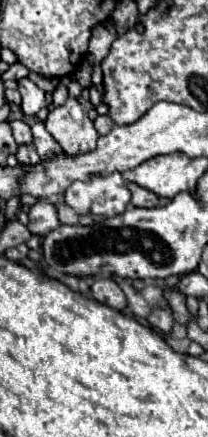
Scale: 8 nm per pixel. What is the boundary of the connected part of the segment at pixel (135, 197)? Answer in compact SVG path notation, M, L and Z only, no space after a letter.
M134 182L128 184L128 190L132 192L132 206L140 206L140 208L156 208L160 204L158 196Z

